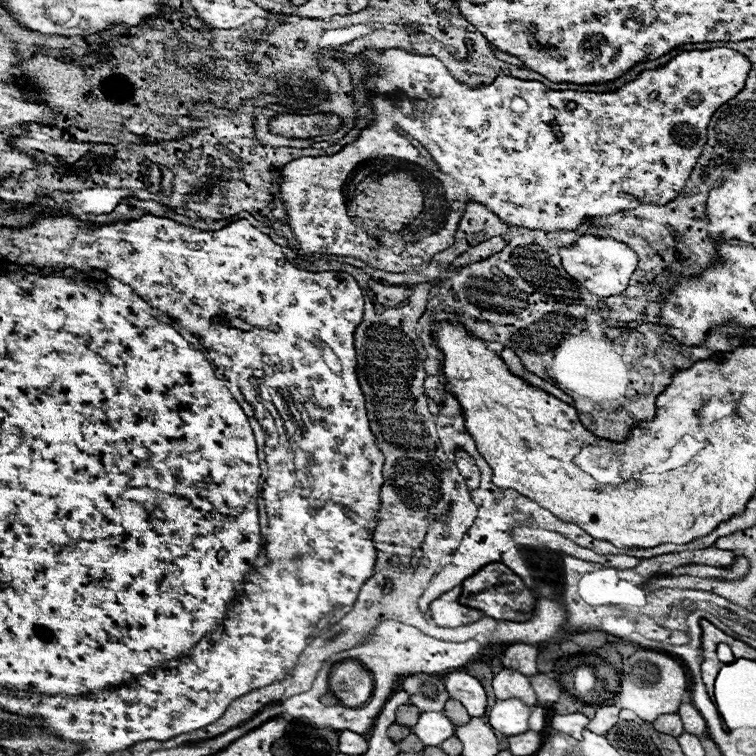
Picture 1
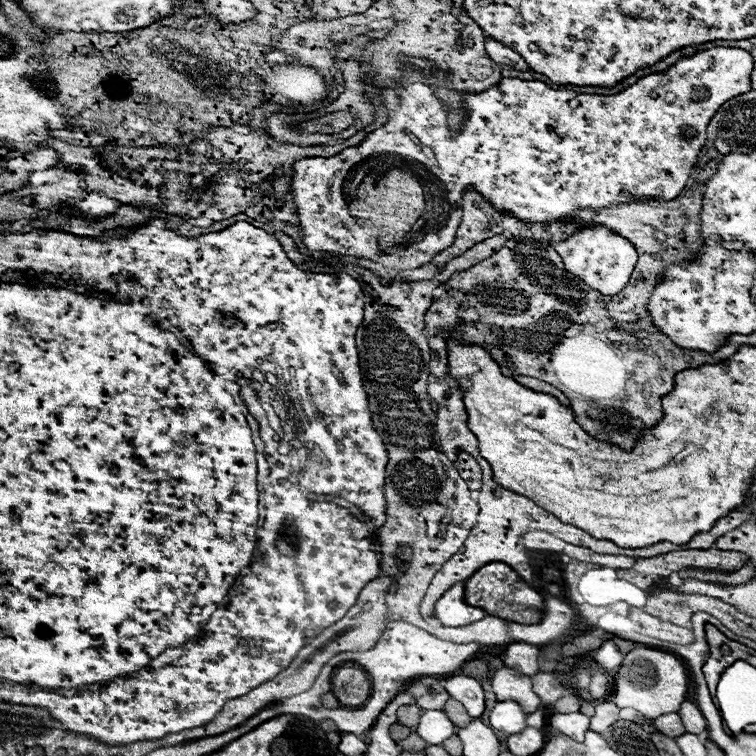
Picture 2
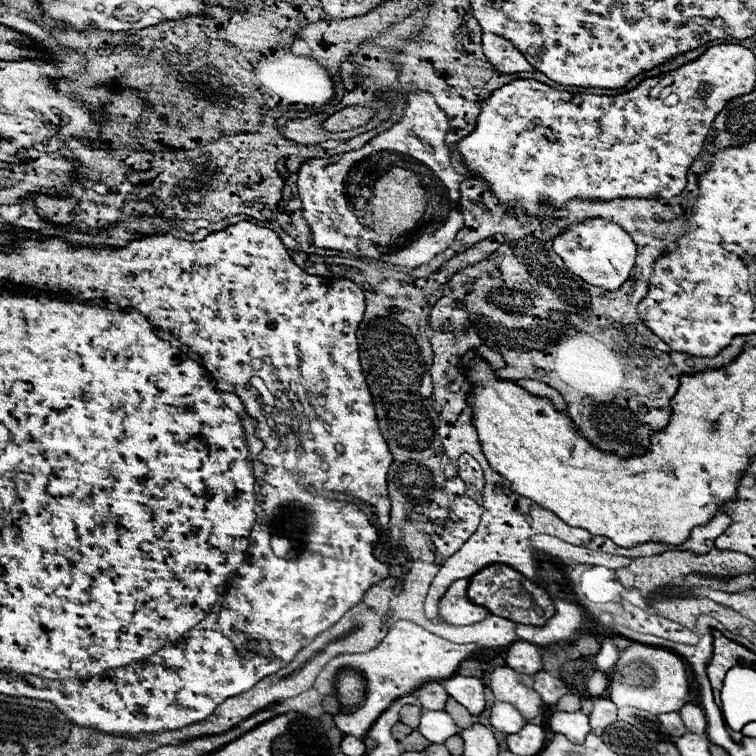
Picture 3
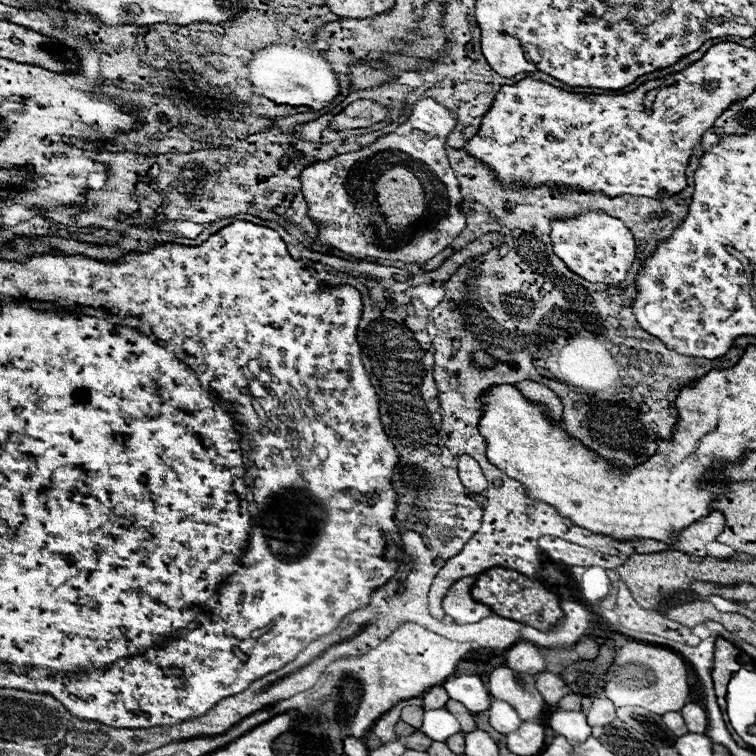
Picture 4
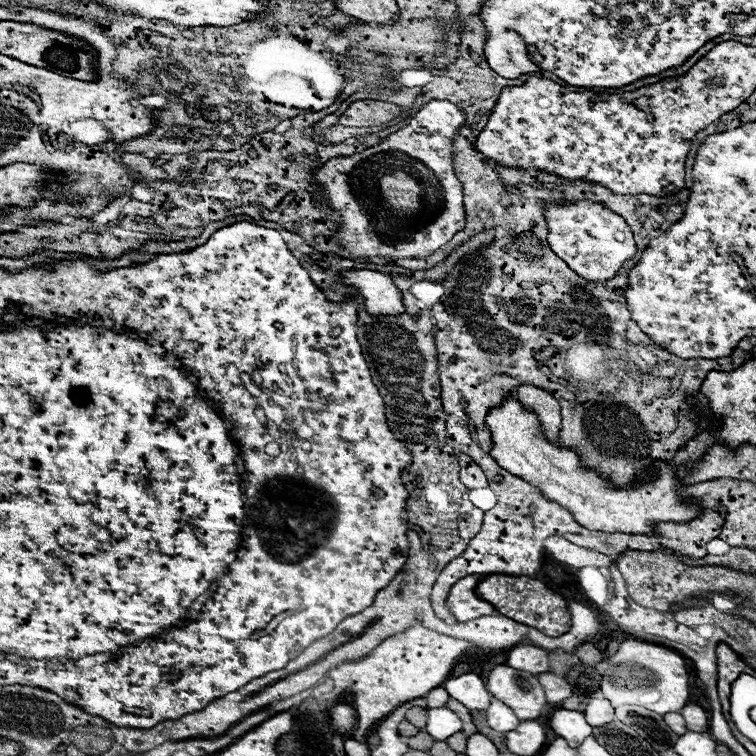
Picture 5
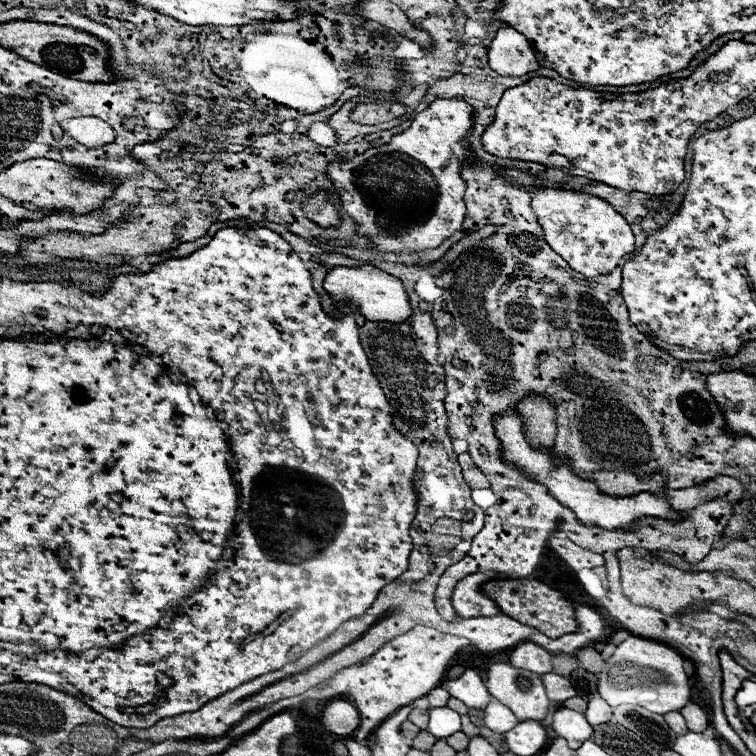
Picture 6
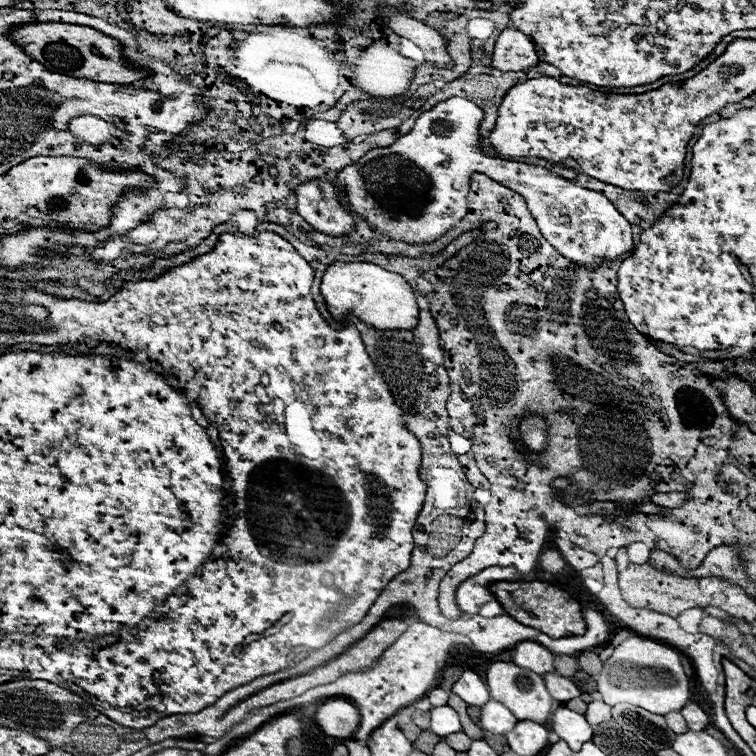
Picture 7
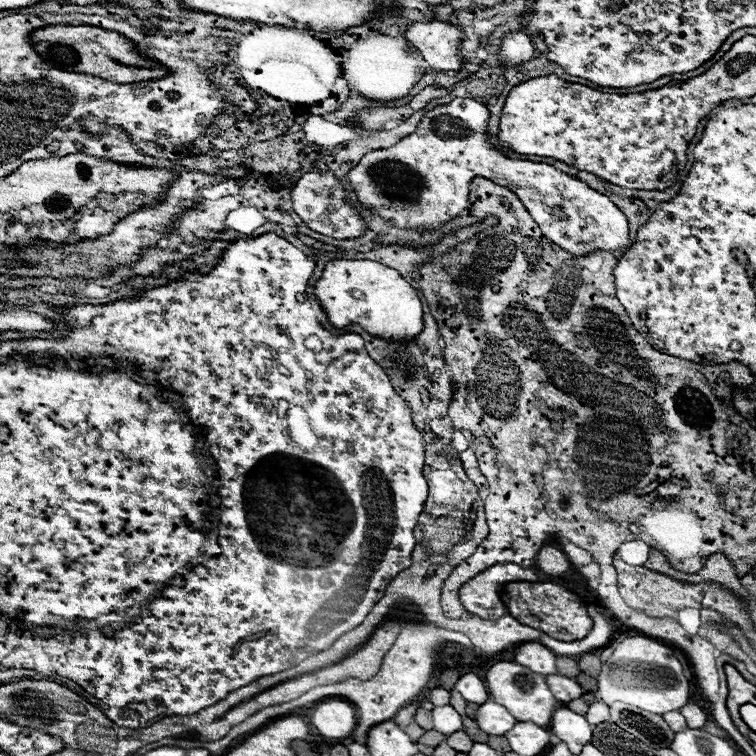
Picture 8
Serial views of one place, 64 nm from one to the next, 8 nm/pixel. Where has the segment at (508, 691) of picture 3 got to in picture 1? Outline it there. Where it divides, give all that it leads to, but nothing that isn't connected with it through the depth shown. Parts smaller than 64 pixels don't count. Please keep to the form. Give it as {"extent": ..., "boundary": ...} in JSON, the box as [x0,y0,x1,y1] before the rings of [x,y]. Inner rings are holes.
{"extent":[494,668,536,706],"boundary":[[[504,668],[494,676],[494,694],[498,700],[502,698],[520,698],[528,706],[536,706],[536,694],[530,686],[530,678],[522,676],[516,670]]]}

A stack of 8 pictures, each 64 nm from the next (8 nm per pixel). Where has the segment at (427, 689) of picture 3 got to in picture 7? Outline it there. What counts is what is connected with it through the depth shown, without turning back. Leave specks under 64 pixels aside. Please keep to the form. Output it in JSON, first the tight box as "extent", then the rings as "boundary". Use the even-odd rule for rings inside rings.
{"extent":[428,688,450,706],"boundary":[[[434,688],[434,690],[430,690],[430,694],[428,694],[428,700],[432,702],[432,706],[446,706],[446,702],[448,702],[448,696],[450,696],[450,692],[448,692],[448,690]]]}

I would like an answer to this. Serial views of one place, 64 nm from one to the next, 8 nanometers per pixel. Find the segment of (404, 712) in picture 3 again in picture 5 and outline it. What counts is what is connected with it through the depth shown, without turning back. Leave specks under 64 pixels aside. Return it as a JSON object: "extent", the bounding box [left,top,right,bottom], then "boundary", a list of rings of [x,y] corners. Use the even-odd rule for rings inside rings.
{"extent":[406,706,426,728],"boundary":[[[414,706],[414,708],[410,708],[408,712],[406,712],[406,720],[410,722],[410,724],[414,724],[416,728],[424,728],[426,726],[426,708],[418,708],[418,706]]]}

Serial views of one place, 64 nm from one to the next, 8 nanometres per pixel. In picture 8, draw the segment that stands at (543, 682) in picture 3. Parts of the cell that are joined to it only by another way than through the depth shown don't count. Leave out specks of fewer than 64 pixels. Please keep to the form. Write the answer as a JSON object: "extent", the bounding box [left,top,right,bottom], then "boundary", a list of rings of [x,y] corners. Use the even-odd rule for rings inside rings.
{"extent":[546,674,584,702],"boundary":[[[560,674],[546,676],[546,682],[548,682],[548,688],[552,690],[552,694],[556,696],[556,700],[560,700],[560,702],[570,702],[584,694],[584,690],[572,678],[566,678]]]}

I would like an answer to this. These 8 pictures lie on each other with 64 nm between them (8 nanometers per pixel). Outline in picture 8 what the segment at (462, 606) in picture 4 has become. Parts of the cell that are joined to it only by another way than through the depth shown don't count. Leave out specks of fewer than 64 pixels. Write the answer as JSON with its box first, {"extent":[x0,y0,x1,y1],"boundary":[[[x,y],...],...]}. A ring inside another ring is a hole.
{"extent":[460,564,538,620],"boundary":[[[494,564],[460,588],[460,602],[470,614],[476,614],[486,620],[500,618],[506,614],[506,606],[500,600],[498,590],[506,582],[514,580],[536,582],[538,576],[534,574],[534,570],[520,568],[518,564]]]}

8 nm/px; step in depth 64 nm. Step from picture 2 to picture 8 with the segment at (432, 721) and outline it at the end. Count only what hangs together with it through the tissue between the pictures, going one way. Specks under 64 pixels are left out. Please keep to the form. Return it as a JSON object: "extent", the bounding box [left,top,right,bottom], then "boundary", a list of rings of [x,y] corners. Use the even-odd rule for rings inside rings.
{"extent":[432,706,462,736],"boundary":[[[436,706],[432,710],[432,718],[434,718],[434,730],[442,732],[444,736],[462,730],[462,718],[452,706]]]}

